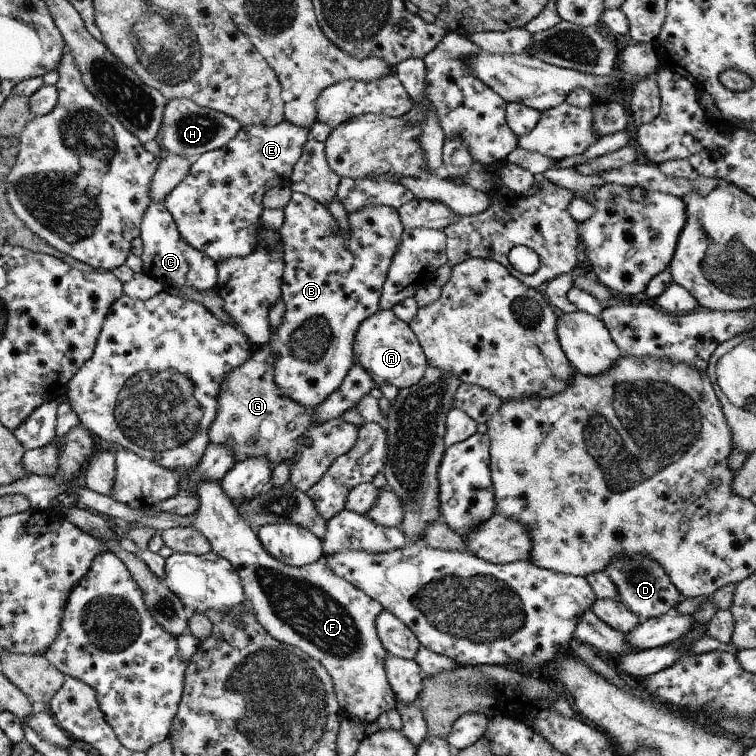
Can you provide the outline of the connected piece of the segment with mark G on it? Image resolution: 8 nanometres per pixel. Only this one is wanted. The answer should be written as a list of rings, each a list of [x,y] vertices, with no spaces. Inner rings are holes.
[[[266,345],[260,346],[260,348],[255,352],[254,355],[240,367],[234,368],[233,371],[229,373],[229,375],[225,376],[225,382],[221,384],[221,394],[217,397],[217,419],[213,421],[213,425],[209,428],[209,440],[215,445],[230,445],[235,452],[235,457],[237,458],[237,462],[246,459],[249,457],[266,457],[271,464],[274,466],[278,465],[283,461],[290,461],[290,483],[301,492],[306,493],[312,486],[315,486],[321,479],[322,476],[330,469],[330,466],[344,454],[347,454],[356,444],[356,440],[358,440],[359,428],[354,424],[344,422],[342,418],[333,419],[329,422],[323,423],[322,425],[314,425],[312,419],[312,414],[314,413],[314,409],[306,409],[300,406],[300,404],[294,403],[290,401],[287,397],[284,397],[276,387],[276,384],[273,380],[273,357],[269,347]]]

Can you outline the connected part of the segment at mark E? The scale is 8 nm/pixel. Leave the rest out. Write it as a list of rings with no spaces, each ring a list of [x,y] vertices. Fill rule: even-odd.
[[[283,121],[274,127],[251,125],[242,127],[238,135],[226,147],[206,152],[191,164],[189,174],[164,200],[166,209],[173,216],[185,242],[199,252],[205,253],[217,264],[227,259],[252,255],[259,242],[257,225],[263,213],[263,197],[268,190],[290,184],[295,163],[300,159],[310,130]]]

